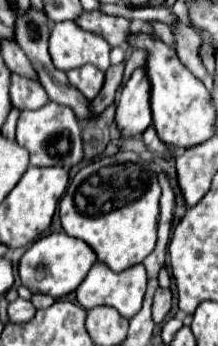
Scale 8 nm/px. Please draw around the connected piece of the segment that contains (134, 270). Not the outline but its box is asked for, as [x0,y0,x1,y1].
[75,263,147,319]

